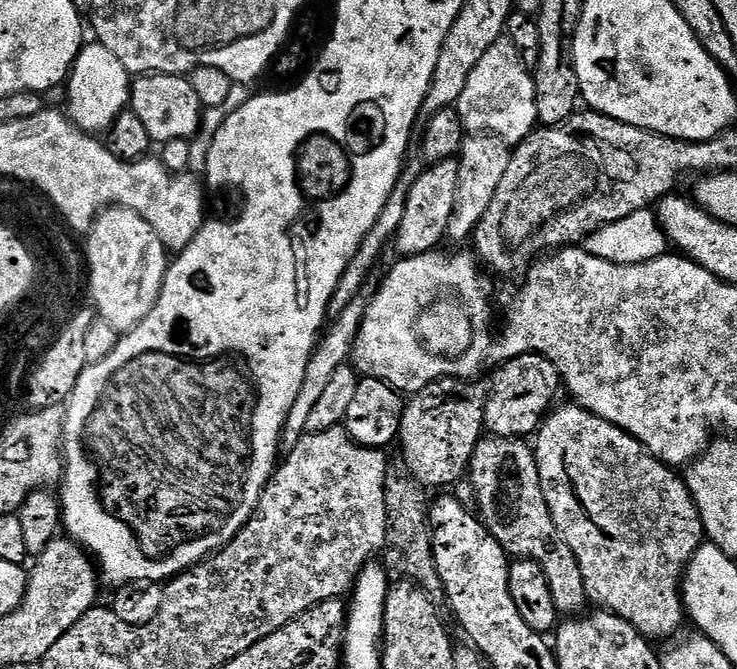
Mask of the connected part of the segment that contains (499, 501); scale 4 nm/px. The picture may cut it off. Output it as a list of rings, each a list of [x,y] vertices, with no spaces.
[[[506,436],[481,439],[472,455],[470,480],[471,476],[472,488],[476,491],[476,500],[480,503],[479,511],[482,513],[484,525],[488,527],[492,537],[504,547],[509,557],[538,562],[538,566],[542,566],[542,570],[550,582],[550,595],[554,598],[557,613],[564,618],[579,617],[587,609],[584,607],[589,607],[590,604],[586,594],[586,582],[582,578],[582,566],[578,566],[578,558],[574,558],[574,550],[570,550],[570,546],[566,546],[566,542],[560,537],[560,531],[554,526],[550,506],[546,506],[546,498],[542,494],[540,467],[536,461],[533,445],[523,439]]]

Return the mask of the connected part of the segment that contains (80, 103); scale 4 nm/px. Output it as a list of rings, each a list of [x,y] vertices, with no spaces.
[[[88,42],[72,64],[66,89],[66,112],[72,123],[89,134],[101,134],[100,132],[107,133],[112,123],[129,107],[132,80],[126,66],[122,66],[122,62],[118,62],[118,58],[114,58],[114,54],[106,50],[106,46]]]

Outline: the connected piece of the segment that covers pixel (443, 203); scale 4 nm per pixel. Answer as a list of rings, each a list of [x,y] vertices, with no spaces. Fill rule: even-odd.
[[[447,160],[425,167],[420,177],[408,190],[406,198],[406,214],[402,214],[402,222],[394,237],[394,248],[400,251],[401,257],[421,256],[427,252],[435,252],[445,243],[450,218],[456,212],[456,191],[458,190],[459,163]]]

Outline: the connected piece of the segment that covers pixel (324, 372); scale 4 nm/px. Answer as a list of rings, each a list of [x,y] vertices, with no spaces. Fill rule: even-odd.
[[[361,294],[356,296],[354,302],[350,302],[350,306],[340,316],[335,317],[335,320],[332,322],[334,324],[332,325],[331,323],[327,327],[327,330],[317,343],[316,351],[312,353],[312,358],[306,368],[306,378],[302,382],[302,390],[298,390],[298,398],[294,398],[294,406],[290,406],[290,414],[284,423],[282,444],[285,449],[293,448],[308,432],[306,421],[310,419],[313,406],[319,401],[334,372],[349,363],[352,347],[360,333],[360,327],[368,310],[369,301],[367,295]]]

